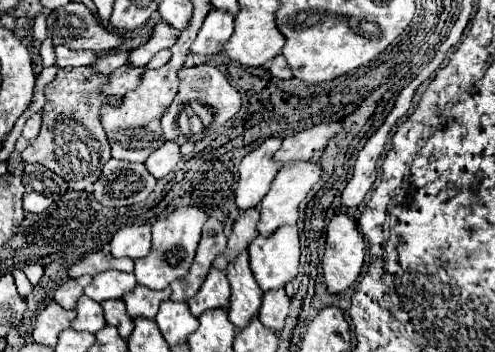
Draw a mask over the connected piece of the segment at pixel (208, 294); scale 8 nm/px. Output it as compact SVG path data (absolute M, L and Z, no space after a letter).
M210 268L210 274L200 286L200 290L196 292L196 296L188 300L190 312L194 316L200 316L210 308L228 308L228 304L230 304L230 286L226 278L226 270Z

